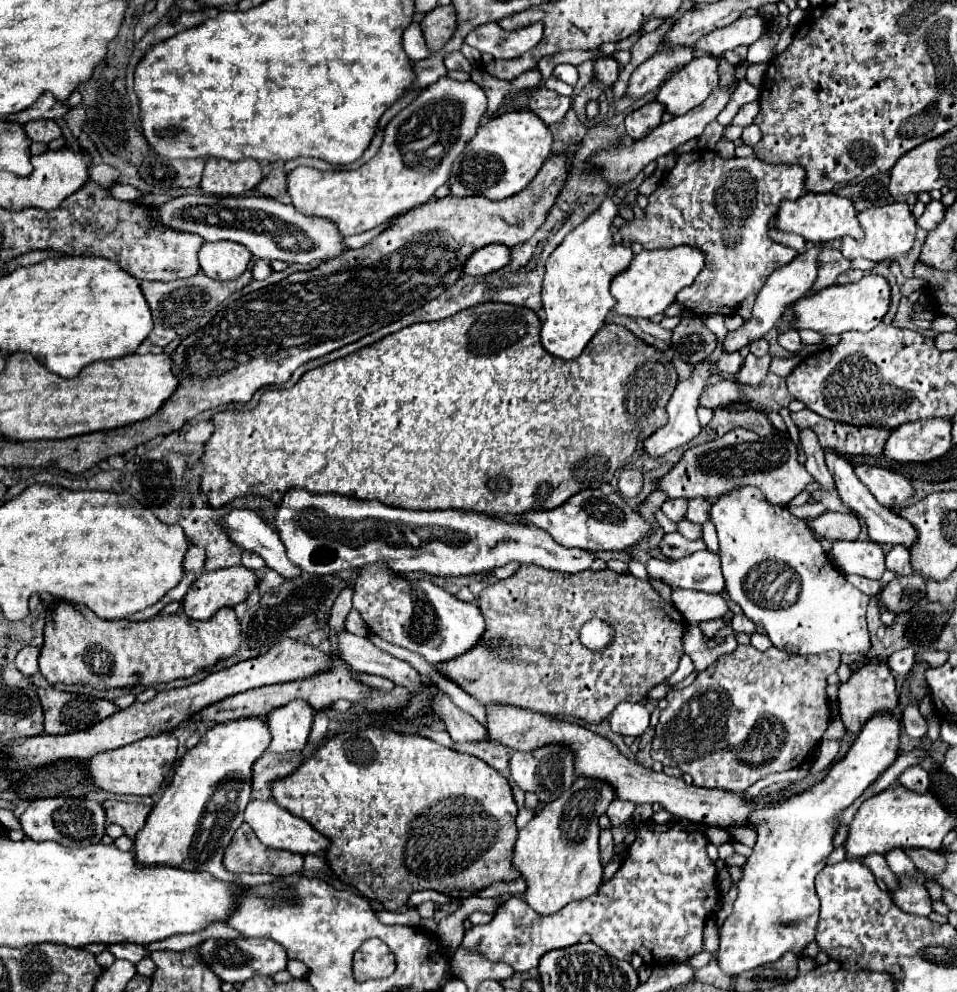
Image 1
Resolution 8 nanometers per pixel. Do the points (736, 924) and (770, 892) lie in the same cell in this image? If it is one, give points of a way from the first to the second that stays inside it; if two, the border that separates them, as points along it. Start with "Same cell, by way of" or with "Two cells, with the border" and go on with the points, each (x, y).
Same cell, by way of (747, 916)

